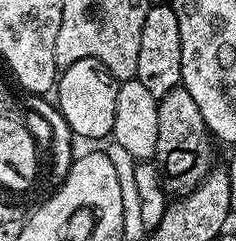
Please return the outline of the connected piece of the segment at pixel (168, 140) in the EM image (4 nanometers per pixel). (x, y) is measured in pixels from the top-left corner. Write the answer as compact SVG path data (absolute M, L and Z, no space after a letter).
M180 87L159 98L159 106L157 107L157 151L154 160L157 162L162 176L166 178L166 188L172 194L182 195L193 191L206 179L207 174L213 168L211 160L215 157L214 151L211 150L211 141L213 142L213 134L207 128L207 124L203 122L201 107L197 107L197 102L193 100L193 95L189 95L187 89Z

